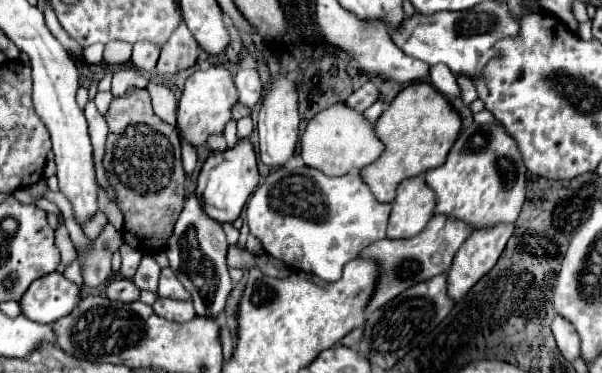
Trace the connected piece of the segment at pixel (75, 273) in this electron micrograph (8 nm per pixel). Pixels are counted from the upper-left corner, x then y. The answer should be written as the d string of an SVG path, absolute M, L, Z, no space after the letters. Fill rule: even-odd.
M74 258L74 262L66 268L66 272L64 272L64 276L68 276L68 280L72 280L72 282L76 282L78 286L82 286L82 268L80 268L82 264L80 264L80 258Z

